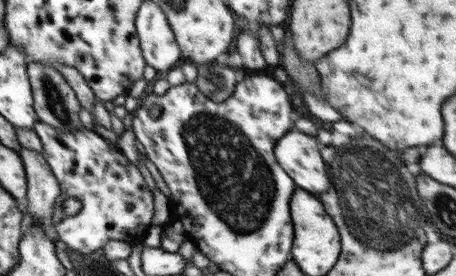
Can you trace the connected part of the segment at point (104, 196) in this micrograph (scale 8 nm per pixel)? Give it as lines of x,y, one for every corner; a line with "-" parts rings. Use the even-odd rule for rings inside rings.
38,121
34,125
34,130
43,146
41,154
50,164
61,189
61,194
53,206
50,224
68,248
87,255
104,248
109,240
121,240
132,246
139,245
145,240
145,234
153,218
153,194
145,183
141,171
120,152
117,146
107,144
99,130
87,130
85,126
79,130
63,131
51,126
50,123
-
67,198
77,198
81,202
81,209
73,216
65,215
63,212
63,202

